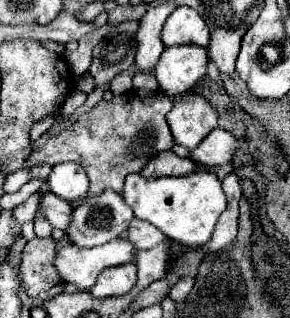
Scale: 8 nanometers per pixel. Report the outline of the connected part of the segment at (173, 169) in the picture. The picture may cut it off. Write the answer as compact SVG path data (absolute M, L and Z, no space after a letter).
M165 150L155 154L147 166L141 170L145 178L159 178L159 176L185 176L195 168L191 158L179 158L173 150Z

